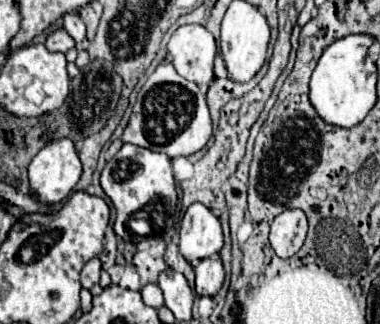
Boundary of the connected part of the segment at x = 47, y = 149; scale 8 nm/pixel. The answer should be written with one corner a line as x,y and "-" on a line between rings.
50,140
30,162
28,178
34,188
34,196
40,202
54,204
66,198
82,174
82,162
78,158
72,140

